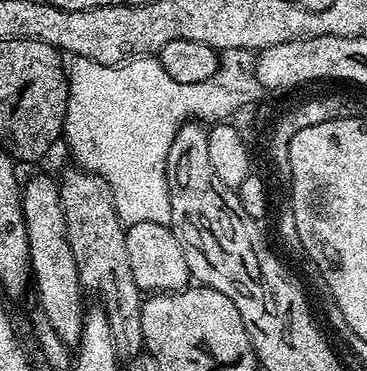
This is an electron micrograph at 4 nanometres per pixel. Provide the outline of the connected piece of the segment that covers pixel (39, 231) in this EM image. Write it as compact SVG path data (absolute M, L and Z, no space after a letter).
M37 174L24 179L21 188L23 220L27 224L29 244L29 272L32 285L37 286L37 302L45 313L44 321L63 340L63 344L75 348L81 342L87 309L86 291L81 284L79 268L75 264L75 252L67 240L67 224L63 220L61 188L56 177Z

